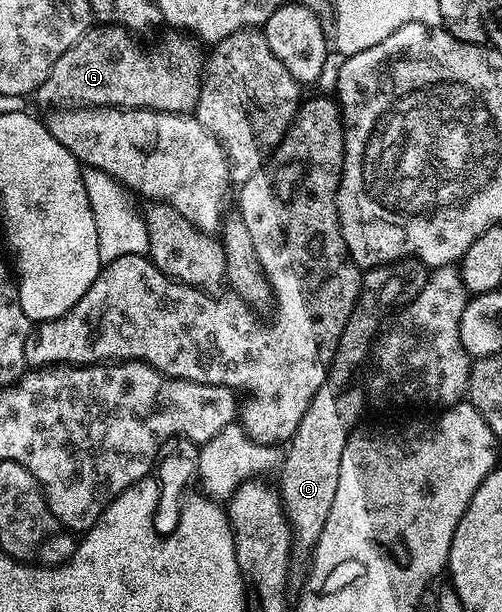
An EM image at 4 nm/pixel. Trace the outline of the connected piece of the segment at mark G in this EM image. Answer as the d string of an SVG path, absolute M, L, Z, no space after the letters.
M93 25L74 45L66 48L62 56L58 56L54 68L50 68L46 80L36 89L35 101L52 108L60 108L68 103L97 108L115 106L133 110L157 110L163 114L186 114L195 111L200 95L200 79L204 77L206 65L206 50L203 50L205 47L188 32L168 33L172 34L166 35L161 42L156 42L153 46L139 46L132 39L135 38L133 31L123 26Z

